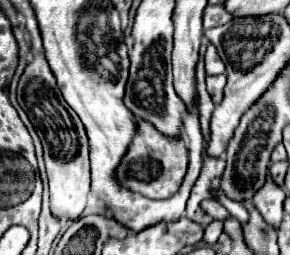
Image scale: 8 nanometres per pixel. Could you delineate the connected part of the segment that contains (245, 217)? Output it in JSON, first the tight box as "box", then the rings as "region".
{"box":[217,193,249,223],"region":[[[217,193],[217,197],[219,197],[219,203],[225,205],[227,211],[229,211],[235,219],[239,219],[241,223],[247,223],[247,221],[249,221],[249,211],[247,211],[241,203],[237,203],[237,201],[229,201],[227,197],[221,197],[221,193]]]}

